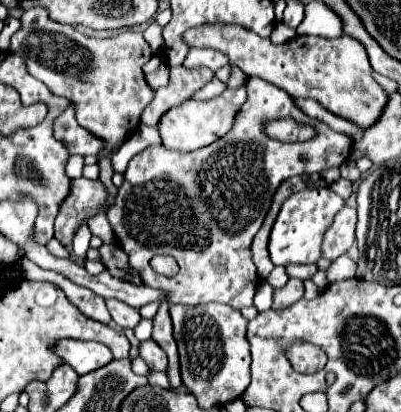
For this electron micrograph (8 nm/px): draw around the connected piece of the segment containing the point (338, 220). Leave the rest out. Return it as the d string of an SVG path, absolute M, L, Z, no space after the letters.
M344 206L324 232L322 240L322 258L334 262L338 256L346 254L354 244L354 228L356 228L356 208Z

